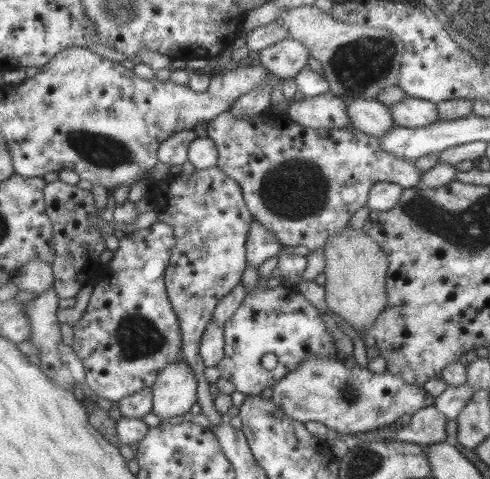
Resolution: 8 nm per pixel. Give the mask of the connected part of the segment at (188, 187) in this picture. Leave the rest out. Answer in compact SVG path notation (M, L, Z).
M216 165L207 169L195 170L186 177L167 176L161 181L167 183L167 187L171 187L171 192L157 195L159 201L153 203L152 210L157 215L156 221L171 226L176 237L164 275L166 294L175 310L182 335L182 360L191 368L196 381L196 401L200 407L200 413L208 419L208 425L213 431L213 427L216 427L224 416L213 406L214 399L209 394L210 384L207 383L205 374L203 374L204 365L198 354L198 347L201 335L210 322L214 307L221 298L240 283L244 269L248 266L245 259L245 243L252 217L244 204L237 182L227 177Z

